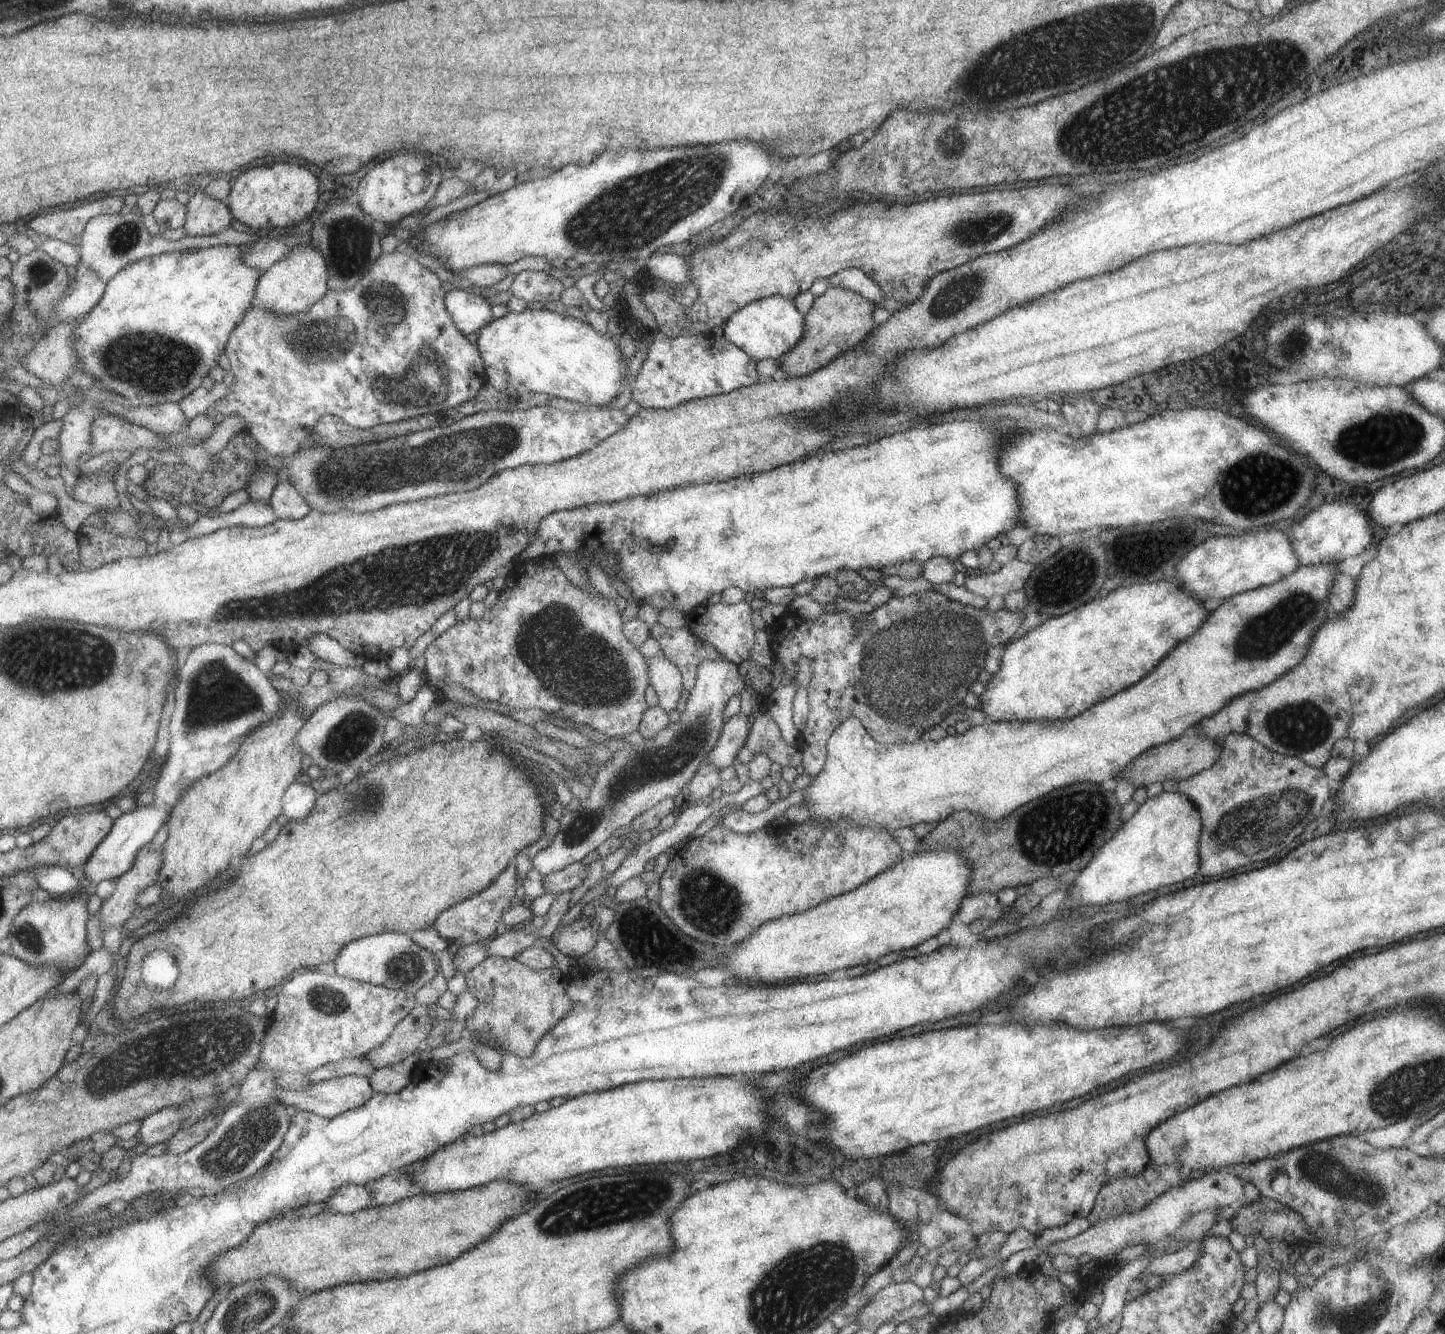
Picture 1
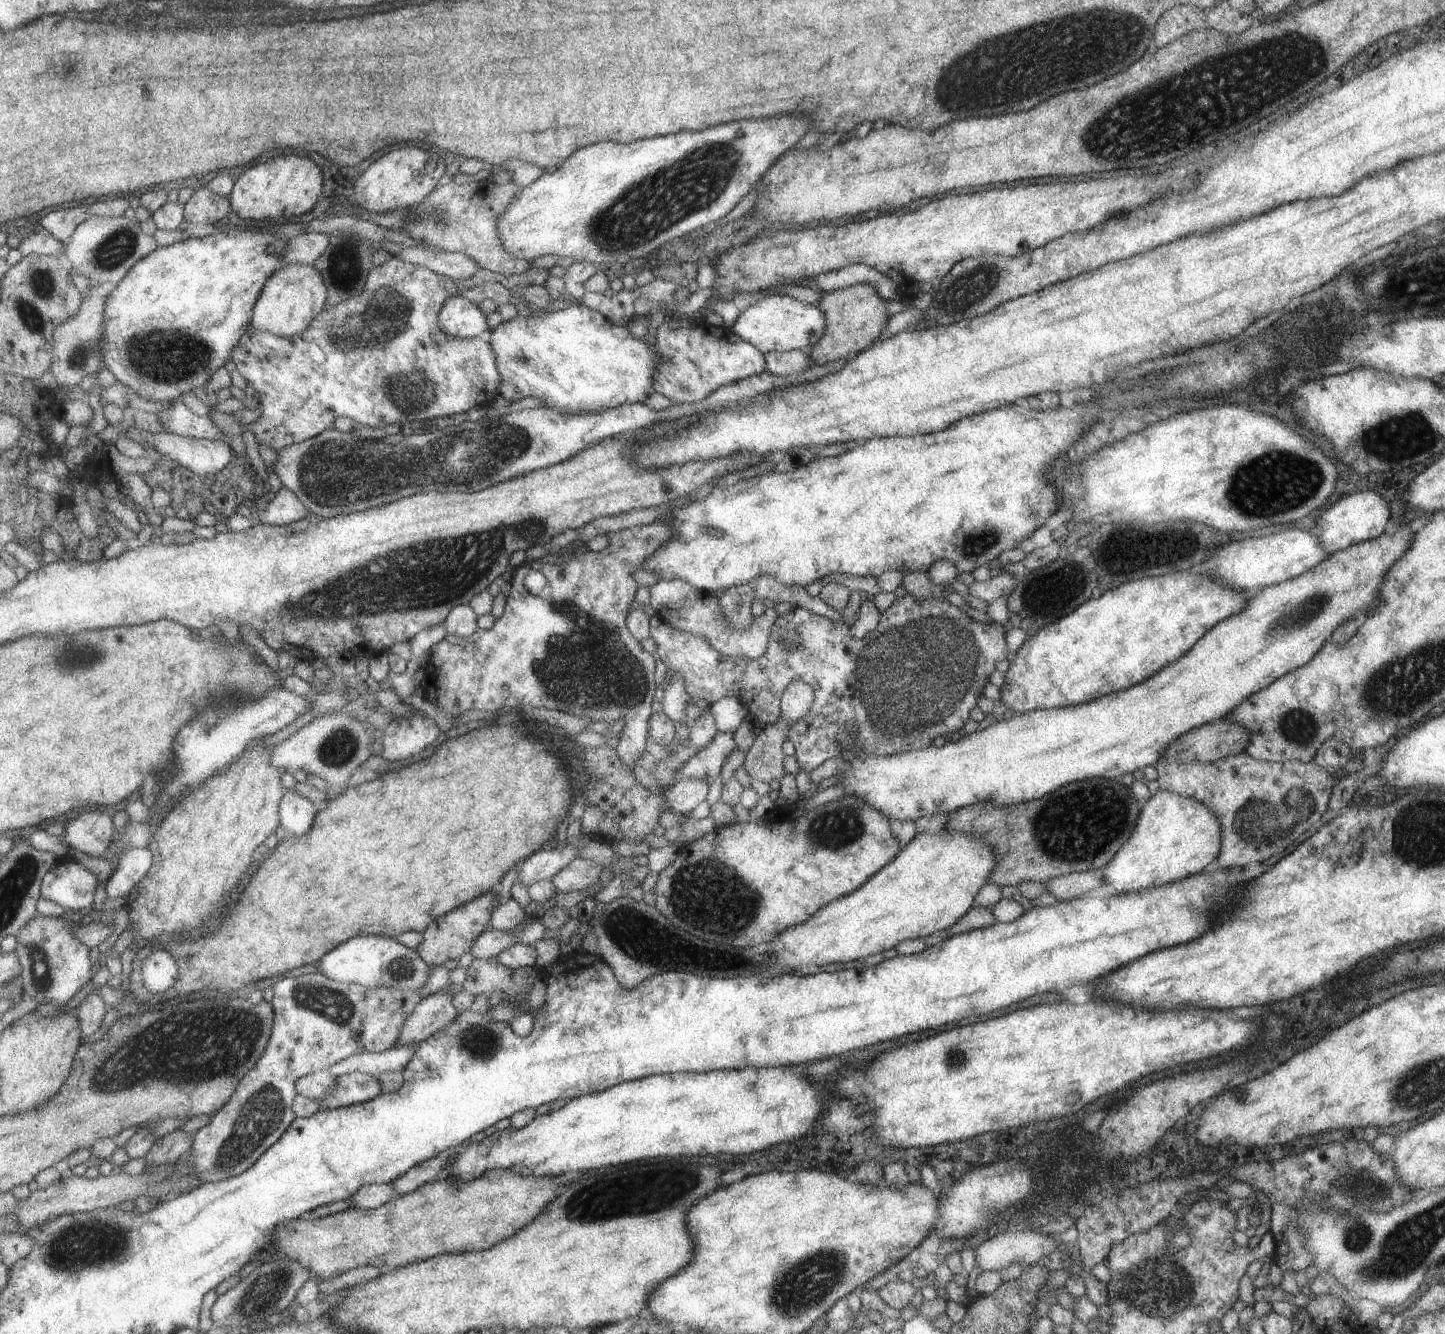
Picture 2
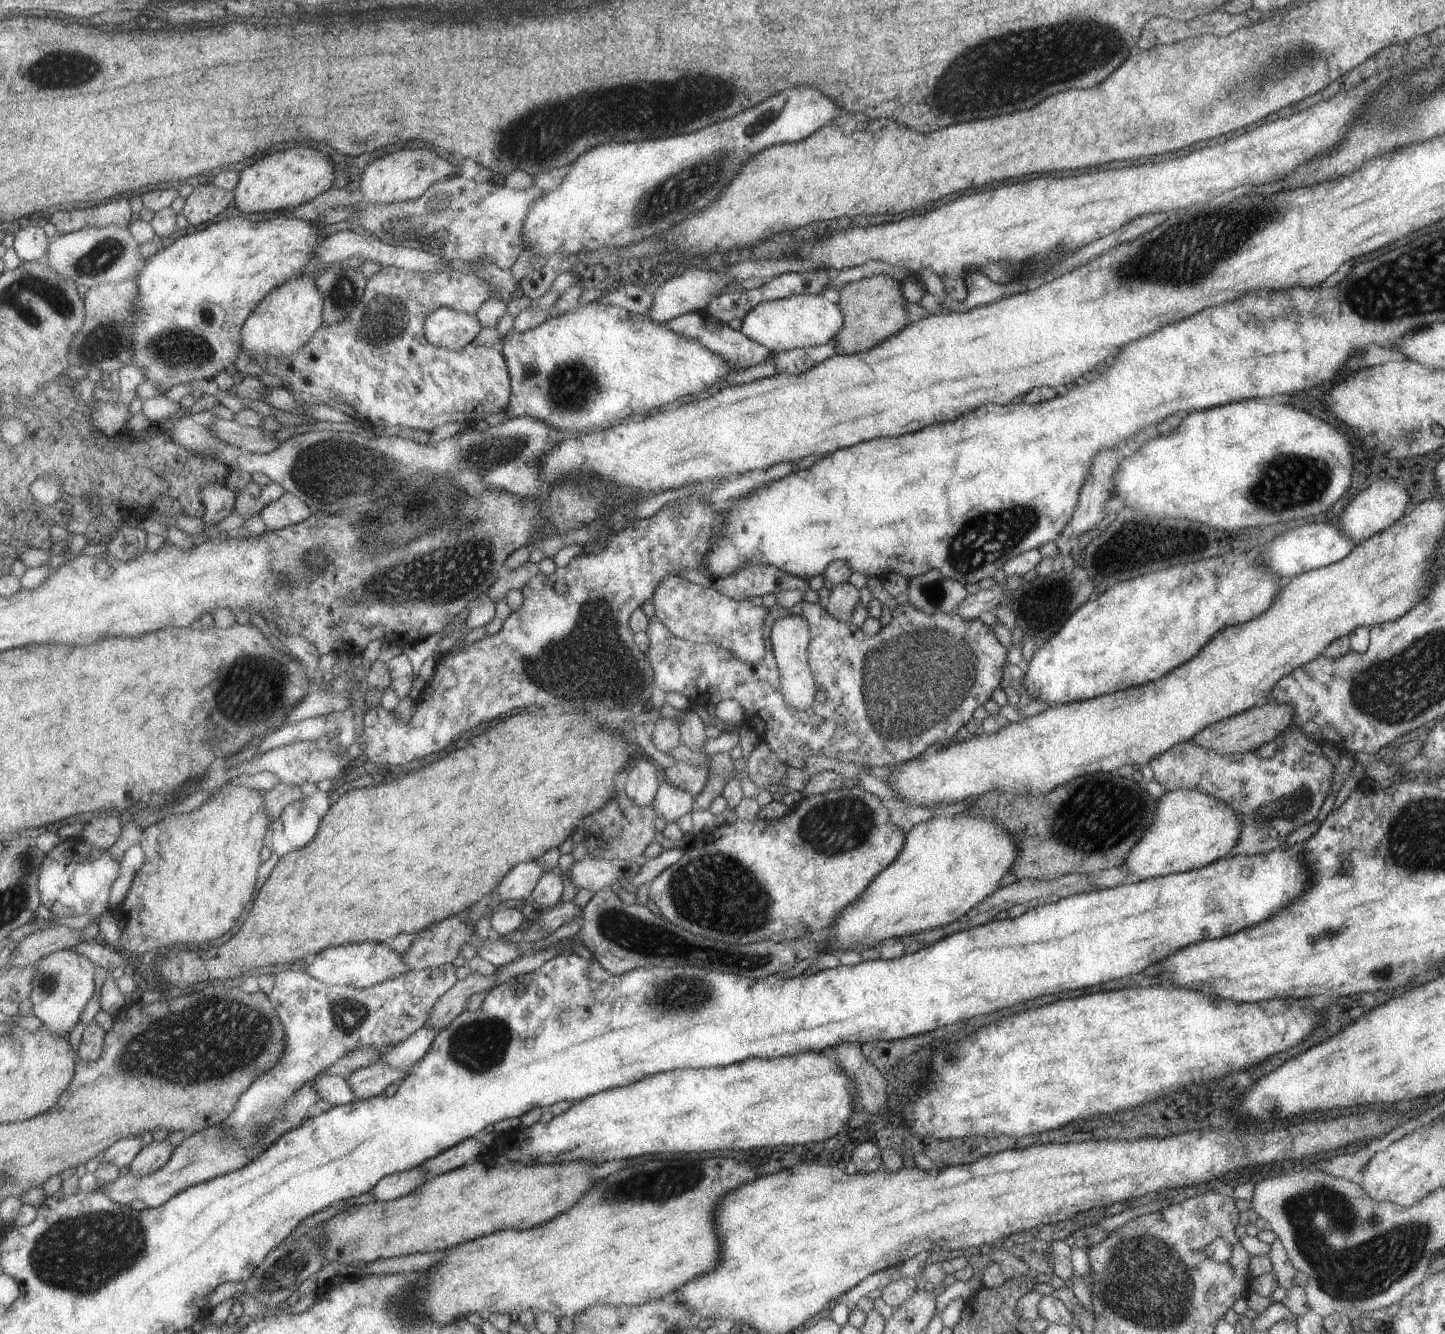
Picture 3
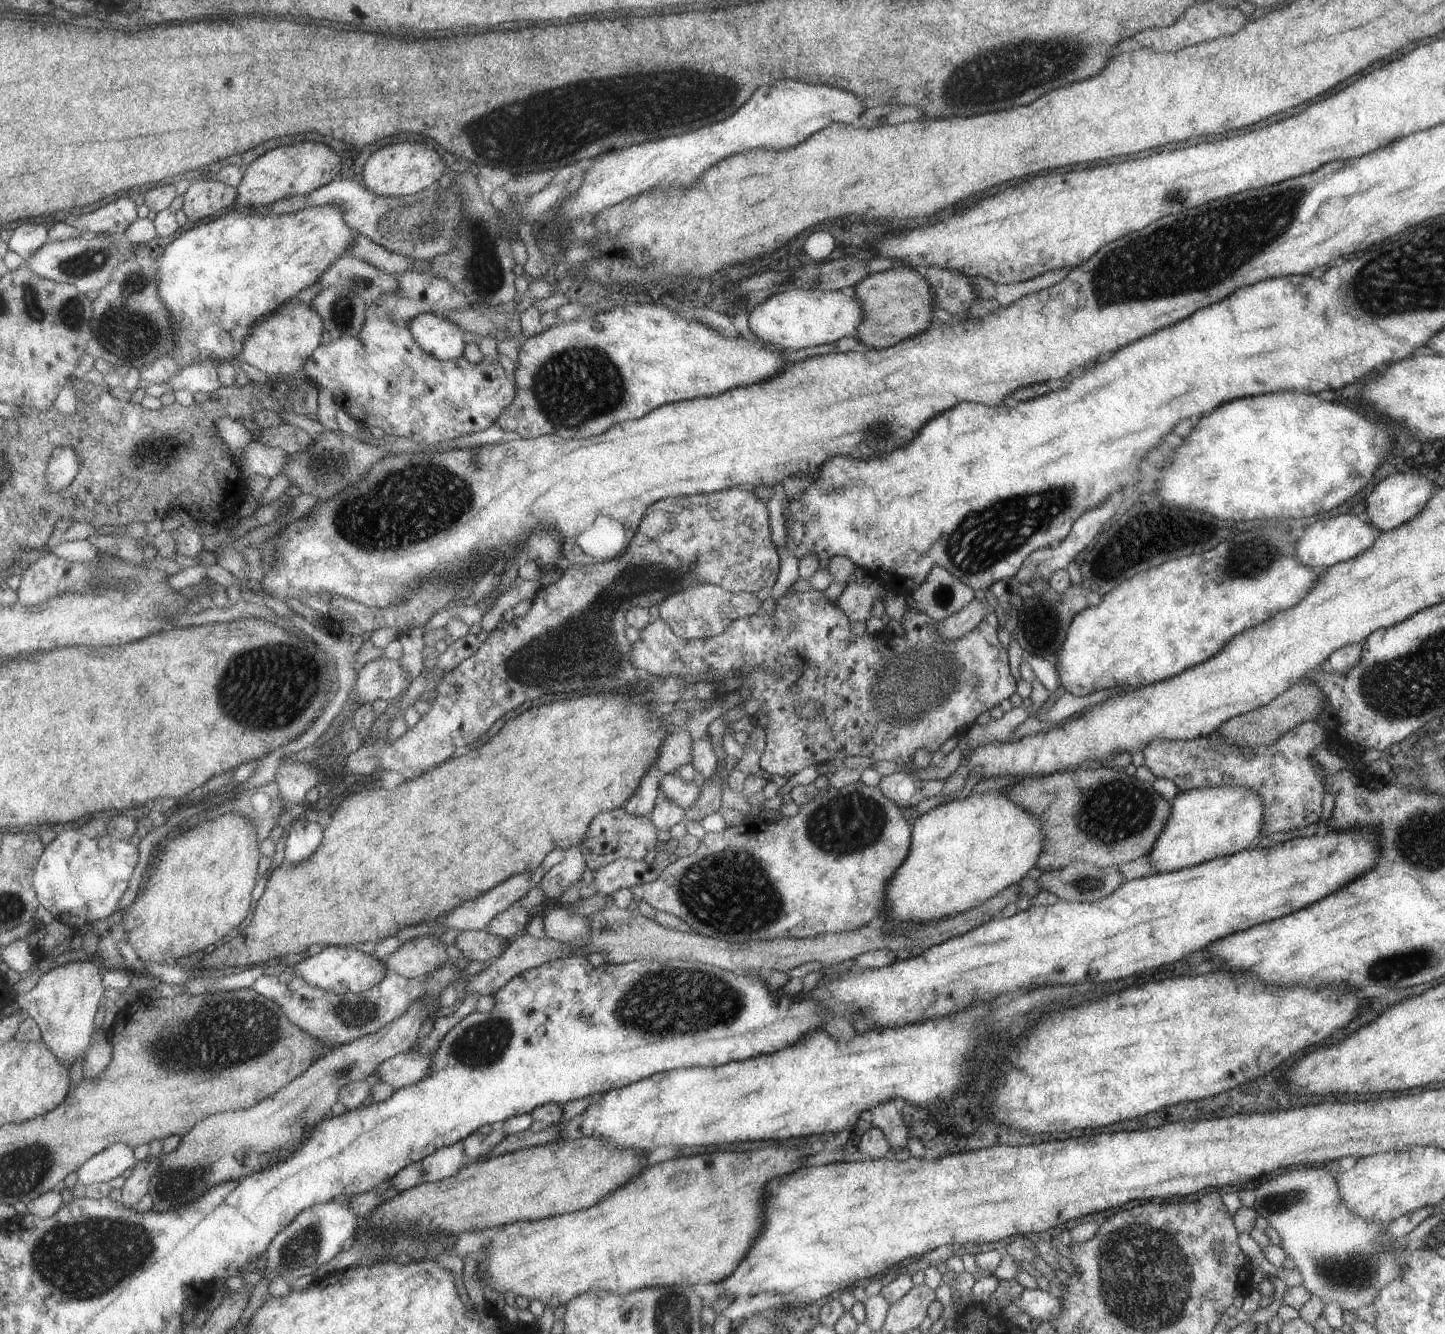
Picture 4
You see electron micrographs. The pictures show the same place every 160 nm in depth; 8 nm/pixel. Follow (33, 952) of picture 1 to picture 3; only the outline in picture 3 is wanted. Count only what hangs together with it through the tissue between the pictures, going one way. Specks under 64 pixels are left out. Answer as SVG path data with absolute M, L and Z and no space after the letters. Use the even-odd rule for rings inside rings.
M73 949L49 953L36 962L30 1000L34 1014L44 1022L44 1028L67 1037L73 1026L77 1026L91 996L98 993L99 982L95 981L95 968L97 964L94 960Z

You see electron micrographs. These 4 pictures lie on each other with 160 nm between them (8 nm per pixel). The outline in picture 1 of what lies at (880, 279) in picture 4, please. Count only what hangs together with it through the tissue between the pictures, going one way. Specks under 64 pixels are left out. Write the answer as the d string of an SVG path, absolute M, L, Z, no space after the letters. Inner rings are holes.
M828 285L820 296L812 300L811 308L804 314L804 331L796 346L783 353L776 359L776 362L787 377L800 377L819 370L837 356L842 355L846 350L861 346L866 336L875 327L871 317L873 308L872 302L863 298L860 294Z

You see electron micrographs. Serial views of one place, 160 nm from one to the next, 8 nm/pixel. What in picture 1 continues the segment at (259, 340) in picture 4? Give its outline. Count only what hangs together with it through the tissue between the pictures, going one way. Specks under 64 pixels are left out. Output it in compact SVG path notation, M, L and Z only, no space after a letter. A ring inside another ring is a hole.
M311 244L295 245L258 276L253 300L264 311L273 311L280 315L298 315L323 298L328 289L327 279L327 267L320 252Z

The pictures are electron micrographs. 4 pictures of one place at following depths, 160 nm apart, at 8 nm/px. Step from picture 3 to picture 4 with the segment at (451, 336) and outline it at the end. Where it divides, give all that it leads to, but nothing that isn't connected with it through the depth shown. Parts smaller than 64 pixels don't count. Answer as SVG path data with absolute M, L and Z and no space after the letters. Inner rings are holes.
M419 313L408 327L415 342L435 359L451 360L463 354L464 330L443 314Z

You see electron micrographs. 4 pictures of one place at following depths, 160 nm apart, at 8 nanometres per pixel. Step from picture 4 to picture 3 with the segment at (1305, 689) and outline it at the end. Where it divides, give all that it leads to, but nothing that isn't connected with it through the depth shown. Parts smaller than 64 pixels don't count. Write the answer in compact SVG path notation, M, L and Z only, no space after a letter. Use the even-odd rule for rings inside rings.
M1265 703L1258 707L1251 707L1245 712L1238 712L1233 716L1214 722L1201 730L1198 730L1192 737L1194 745L1199 745L1205 750L1212 750L1219 755L1231 753L1244 753L1254 751L1264 742L1274 739L1279 733L1285 732L1292 722L1292 708L1281 703Z

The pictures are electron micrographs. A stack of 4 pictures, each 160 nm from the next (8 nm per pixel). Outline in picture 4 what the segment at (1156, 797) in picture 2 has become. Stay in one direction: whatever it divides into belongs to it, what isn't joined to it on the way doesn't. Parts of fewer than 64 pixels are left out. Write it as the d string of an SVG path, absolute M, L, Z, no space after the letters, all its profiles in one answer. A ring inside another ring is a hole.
M1203 787L1179 791L1168 800L1170 815L1145 857L1157 873L1195 866L1251 848L1262 827L1262 801L1243 787Z

